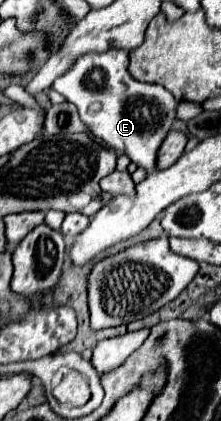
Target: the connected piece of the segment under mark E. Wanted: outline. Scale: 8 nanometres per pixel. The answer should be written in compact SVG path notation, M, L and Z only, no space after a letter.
M106 50L104 54L84 54L80 58L76 58L76 64L72 64L60 78L56 78L52 88L78 108L82 122L90 128L90 132L96 138L104 140L104 144L108 144L116 152L124 152L126 156L130 156L132 162L136 162L142 168L156 166L156 150L160 148L164 136L168 134L172 122L176 120L174 112L176 112L178 102L162 86L136 82L128 72L128 52Z

